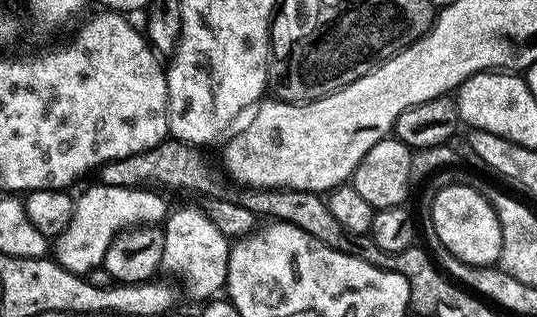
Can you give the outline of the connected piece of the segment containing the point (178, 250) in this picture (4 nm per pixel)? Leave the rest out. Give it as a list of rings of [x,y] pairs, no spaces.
[[[201,206],[178,207],[164,220],[164,257],[162,267],[186,281],[186,287],[201,301],[217,296],[225,288],[231,240],[213,224]]]

